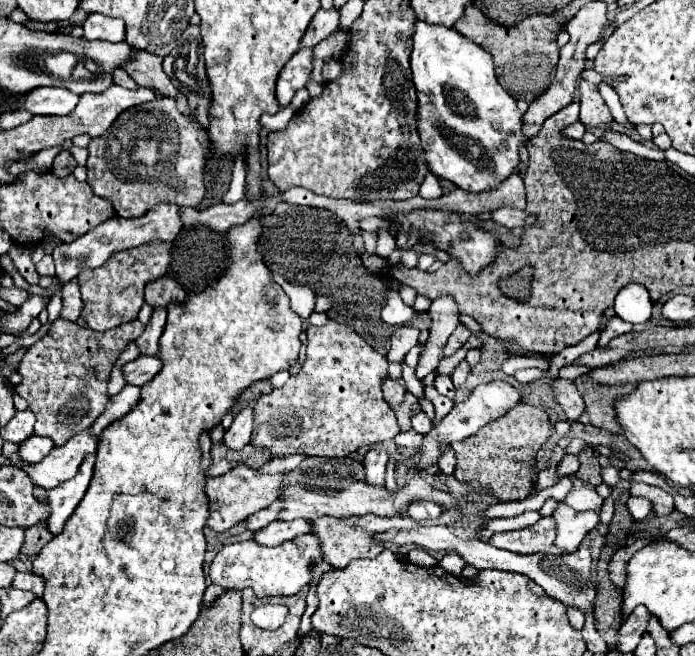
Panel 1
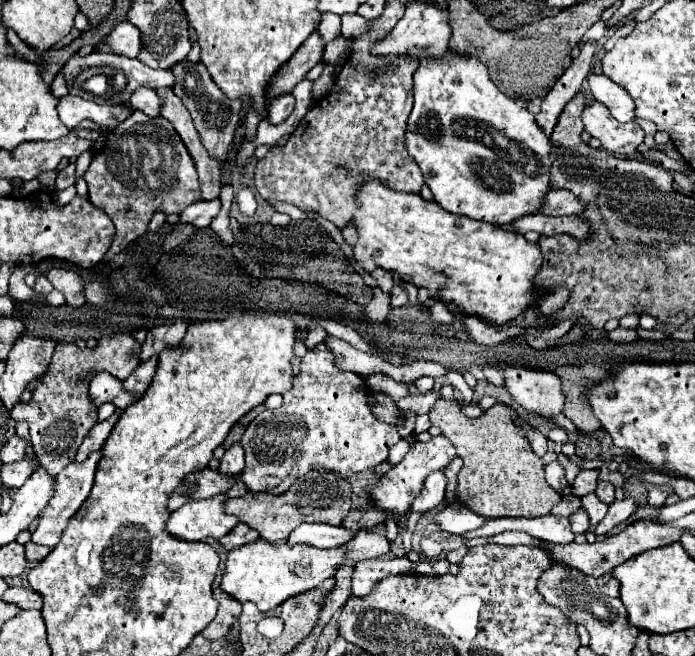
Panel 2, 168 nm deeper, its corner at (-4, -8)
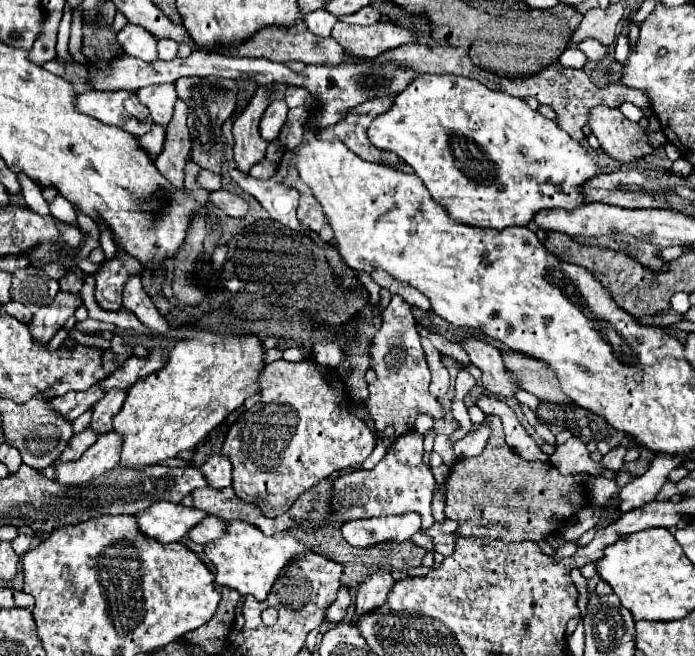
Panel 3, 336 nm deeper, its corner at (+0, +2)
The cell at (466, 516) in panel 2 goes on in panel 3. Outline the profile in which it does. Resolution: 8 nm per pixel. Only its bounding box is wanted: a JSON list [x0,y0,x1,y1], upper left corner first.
[340,512,422,548]

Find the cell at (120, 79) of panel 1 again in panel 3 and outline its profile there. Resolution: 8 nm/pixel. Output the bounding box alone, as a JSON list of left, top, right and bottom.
[136,84,178,126]

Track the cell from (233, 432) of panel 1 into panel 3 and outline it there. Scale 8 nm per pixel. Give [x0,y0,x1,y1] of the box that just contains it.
[202,454,232,488]

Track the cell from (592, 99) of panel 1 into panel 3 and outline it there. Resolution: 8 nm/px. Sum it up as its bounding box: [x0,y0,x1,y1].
[588,106,666,162]

